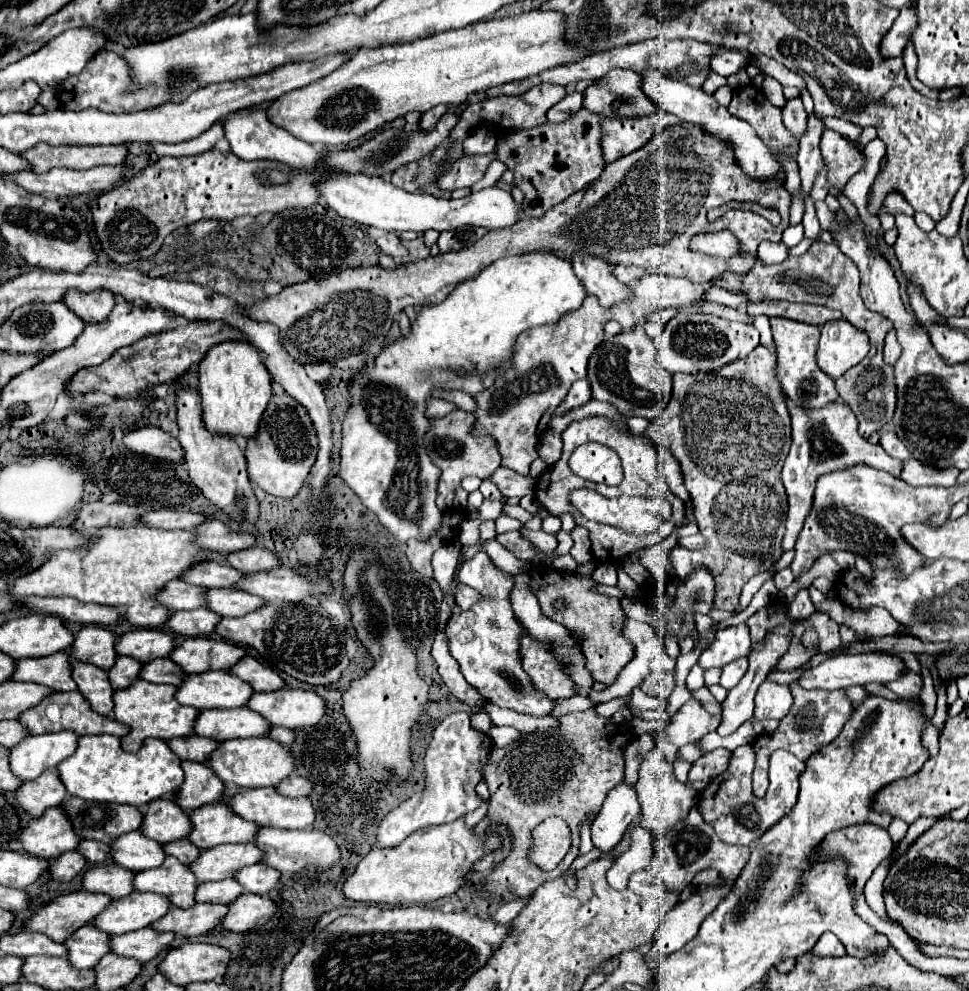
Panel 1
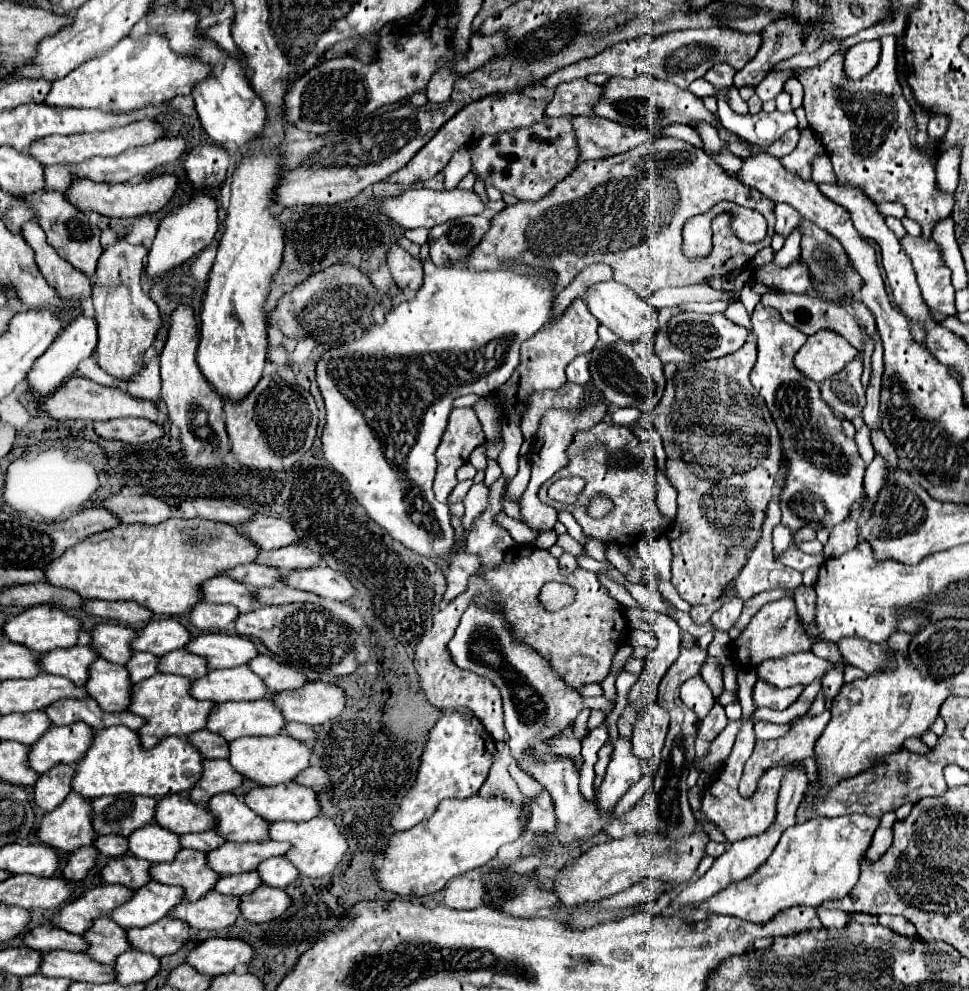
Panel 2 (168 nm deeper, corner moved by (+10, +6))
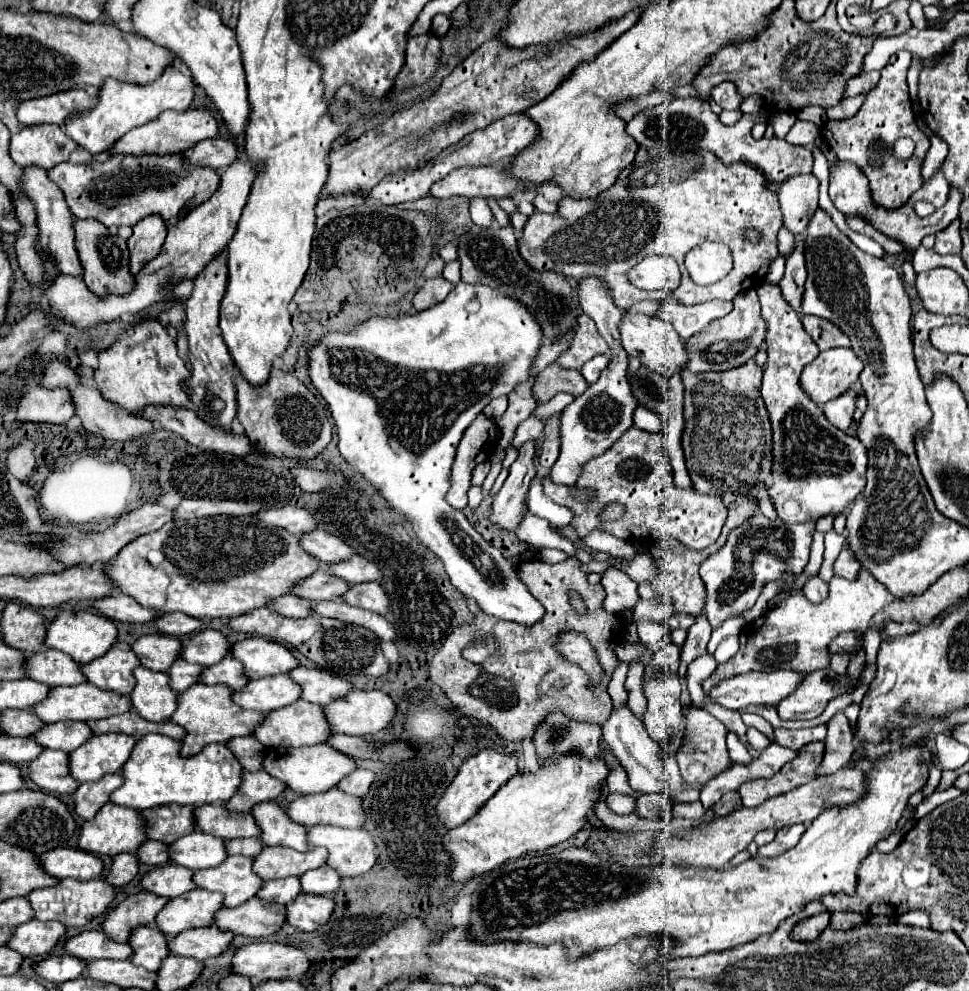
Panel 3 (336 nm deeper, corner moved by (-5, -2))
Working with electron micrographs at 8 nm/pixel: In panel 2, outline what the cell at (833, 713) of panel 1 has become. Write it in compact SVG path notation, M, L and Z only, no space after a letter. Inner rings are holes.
M822 712L818 716L810 716L810 714L804 714L804 716L798 716L792 724L792 728L776 738L776 740L756 740L756 746L754 746L754 752L752 756L748 758L746 766L744 766L744 776L740 780L740 794L746 798L746 796L752 796L754 788L756 788L756 782L758 778L762 776L762 772L766 768L770 768L772 764L784 764L784 762L794 762L794 760L800 760L800 758L808 758L812 756L812 748L814 748L814 742L820 738L820 734L824 732L826 724L830 720L830 712Z

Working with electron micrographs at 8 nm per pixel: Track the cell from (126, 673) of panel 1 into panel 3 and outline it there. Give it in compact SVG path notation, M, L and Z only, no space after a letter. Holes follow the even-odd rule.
M177 660L175 662L175 668L171 668L171 672L169 672L171 674L171 688L175 692L183 692L189 686L199 684L203 670L205 668L199 666L199 664L189 664L185 660Z

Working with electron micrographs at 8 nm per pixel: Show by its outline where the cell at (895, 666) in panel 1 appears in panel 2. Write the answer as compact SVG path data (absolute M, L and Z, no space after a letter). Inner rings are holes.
M802 652L796 656L780 658L780 660L766 660L756 668L758 678L778 686L778 688L788 688L788 686L808 686L818 678L824 678L824 674L832 668L834 664L830 660L818 658L812 652Z

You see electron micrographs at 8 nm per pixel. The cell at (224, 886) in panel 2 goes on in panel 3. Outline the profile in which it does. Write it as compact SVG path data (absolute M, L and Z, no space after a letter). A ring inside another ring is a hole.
M297 876L283 880L269 880L263 884L263 892L259 892L261 900L275 900L277 904L289 904L301 894L301 882Z

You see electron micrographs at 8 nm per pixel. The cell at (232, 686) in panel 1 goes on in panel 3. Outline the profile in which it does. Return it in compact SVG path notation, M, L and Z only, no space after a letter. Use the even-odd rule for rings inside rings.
M287 674L267 676L263 680L251 680L243 690L233 694L233 700L251 710L271 712L297 702L301 696L301 686L293 682Z

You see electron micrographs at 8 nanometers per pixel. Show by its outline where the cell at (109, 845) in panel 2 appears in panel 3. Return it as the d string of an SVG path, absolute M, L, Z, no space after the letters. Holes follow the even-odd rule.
M149 840L147 844L143 844L137 858L139 858L141 864L151 866L163 866L163 864L171 862L169 846L163 844L163 842L157 842L157 840Z

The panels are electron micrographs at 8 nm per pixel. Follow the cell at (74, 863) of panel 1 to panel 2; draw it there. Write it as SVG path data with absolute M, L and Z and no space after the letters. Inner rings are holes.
M94 846L76 848L74 852L70 852L68 862L66 862L66 866L62 868L62 878L74 880L74 882L86 878L88 870L96 864L96 858L98 858L98 852L96 852Z

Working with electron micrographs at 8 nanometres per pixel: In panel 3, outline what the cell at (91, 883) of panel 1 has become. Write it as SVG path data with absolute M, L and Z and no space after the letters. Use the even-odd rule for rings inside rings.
M165 864L163 868L151 870L149 874L143 876L141 884L147 892L153 892L157 896L173 894L167 898L177 898L177 896L197 888L193 882L193 870L189 870L185 866L177 866L177 864Z

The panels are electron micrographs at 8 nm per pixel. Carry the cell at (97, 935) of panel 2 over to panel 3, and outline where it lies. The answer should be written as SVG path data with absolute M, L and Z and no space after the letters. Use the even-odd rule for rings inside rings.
M155 926L137 928L129 944L131 948L135 948L135 956L131 956L131 960L147 970L159 970L161 962L171 954L167 946L167 936Z

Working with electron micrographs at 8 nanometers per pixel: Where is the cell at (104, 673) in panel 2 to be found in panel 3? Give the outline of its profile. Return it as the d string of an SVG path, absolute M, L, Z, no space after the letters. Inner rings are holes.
M139 666L135 670L137 686L131 692L133 708L151 722L167 722L177 710L177 694L169 686L167 672L153 672Z

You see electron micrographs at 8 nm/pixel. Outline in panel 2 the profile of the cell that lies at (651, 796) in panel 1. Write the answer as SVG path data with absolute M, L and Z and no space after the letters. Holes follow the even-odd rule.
M654 704L648 706L640 720L634 724L634 736L632 736L632 754L640 760L644 760L652 774L658 772L662 762L662 746L668 730L668 716L664 716L664 710Z

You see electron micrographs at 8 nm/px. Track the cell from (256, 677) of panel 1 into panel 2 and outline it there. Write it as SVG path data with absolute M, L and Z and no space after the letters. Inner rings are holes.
M256 656L248 662L248 668L264 680L270 692L282 692L282 690L300 688L306 684L306 678L302 672L276 662L272 656Z

